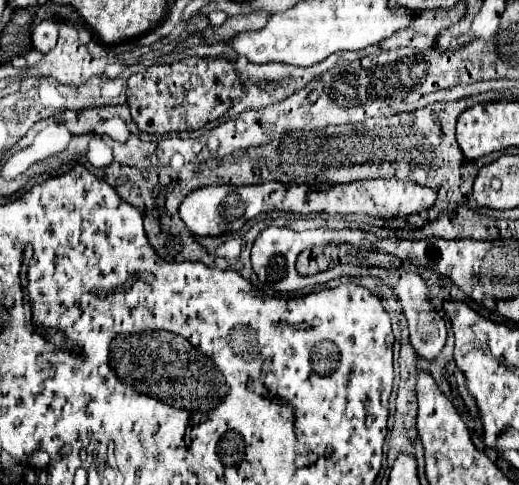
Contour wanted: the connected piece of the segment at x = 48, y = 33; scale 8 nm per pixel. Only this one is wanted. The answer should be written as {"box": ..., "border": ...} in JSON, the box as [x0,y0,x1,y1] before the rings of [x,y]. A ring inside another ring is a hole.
{"box":[32,20,58,52],"border":[[[44,20],[34,28],[32,42],[36,50],[48,52],[56,46],[56,40],[58,40],[58,20]]]}

